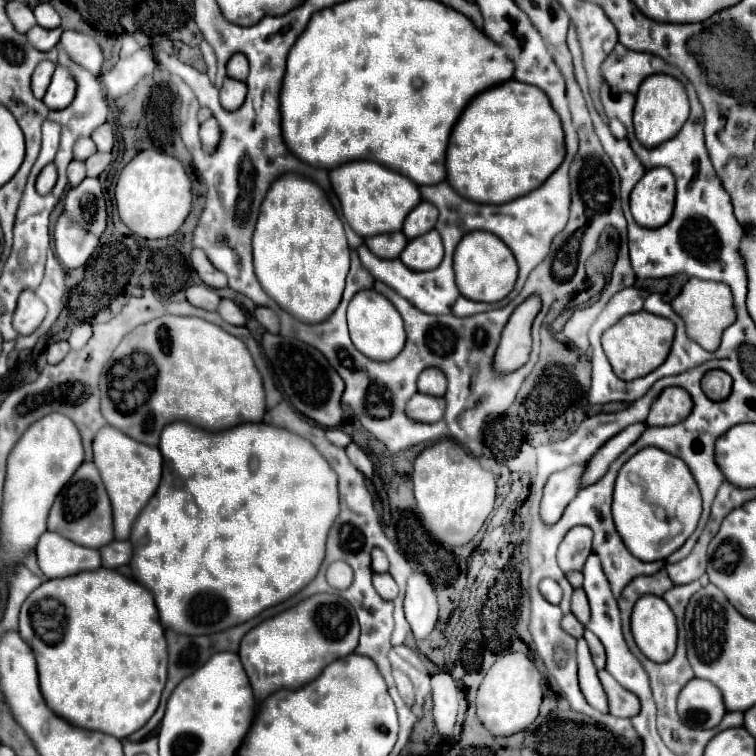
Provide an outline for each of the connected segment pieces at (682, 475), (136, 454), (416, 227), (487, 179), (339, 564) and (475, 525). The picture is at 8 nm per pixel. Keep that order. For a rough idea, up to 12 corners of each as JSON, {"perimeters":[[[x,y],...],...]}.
{"perimeters":[[[646,447],[622,465],[612,517],[634,557],[692,535],[700,491],[682,459]],[[110,425],[94,463],[112,503],[114,537],[158,489],[162,455]],[[422,201],[410,211],[402,233],[406,239],[434,229],[438,209]],[[508,79],[454,125],[446,181],[501,205],[566,153],[546,93]],[[334,561],[326,581],[336,589],[352,583],[352,569],[344,561]],[[456,441],[414,463],[424,529],[444,547],[476,537],[496,479]]]}

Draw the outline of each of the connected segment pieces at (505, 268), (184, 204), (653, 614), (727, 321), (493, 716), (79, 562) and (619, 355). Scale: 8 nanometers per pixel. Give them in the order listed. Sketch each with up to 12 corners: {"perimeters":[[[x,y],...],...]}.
{"perimeters":[[[474,231],[454,251],[456,287],[492,303],[518,265],[504,241]],[[140,151],[120,173],[122,223],[144,239],[178,231],[192,207],[184,165]],[[640,597],[632,635],[654,663],[676,651],[676,617],[662,597]],[[688,279],[670,305],[686,335],[718,349],[736,321],[726,283]],[[528,655],[490,667],[476,713],[494,737],[538,717],[542,675]],[[50,531],[36,557],[46,579],[102,567],[96,549]],[[640,311],[602,335],[624,381],[654,371],[672,347],[672,321]]]}

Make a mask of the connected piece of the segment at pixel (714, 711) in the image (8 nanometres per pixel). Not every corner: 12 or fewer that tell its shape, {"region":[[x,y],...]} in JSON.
{"region":[[692,679],[678,695],[680,721],[712,729],[726,709],[722,693]]}

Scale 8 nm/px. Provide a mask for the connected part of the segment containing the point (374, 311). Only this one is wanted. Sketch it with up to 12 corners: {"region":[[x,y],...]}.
{"region":[[372,289],[348,305],[354,347],[372,361],[404,349],[400,313]]}

